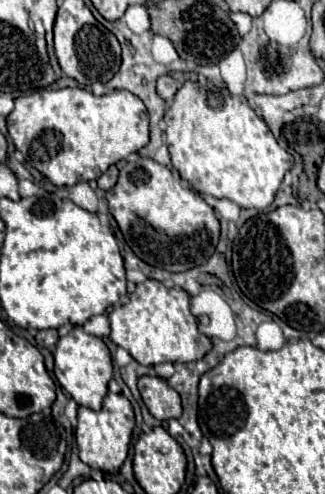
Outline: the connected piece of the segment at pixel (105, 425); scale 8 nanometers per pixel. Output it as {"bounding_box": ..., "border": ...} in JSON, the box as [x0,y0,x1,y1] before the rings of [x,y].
{"bounding_box":[76,394,134,470],"border":[[[108,394],[104,400],[104,408],[94,412],[90,408],[78,408],[78,426],[76,426],[76,442],[80,448],[80,460],[94,470],[116,470],[128,456],[130,440],[134,430],[134,410],[124,394]]]}

